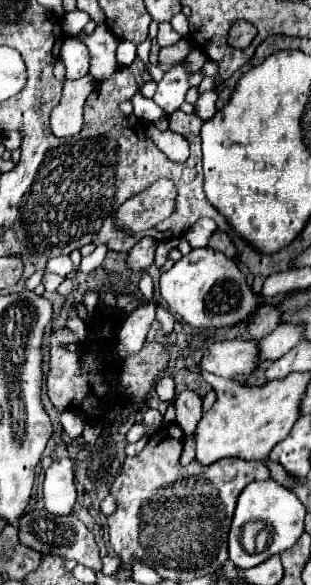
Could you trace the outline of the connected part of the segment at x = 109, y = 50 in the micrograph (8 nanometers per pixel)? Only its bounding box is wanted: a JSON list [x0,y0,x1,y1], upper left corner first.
[77,25,119,81]

